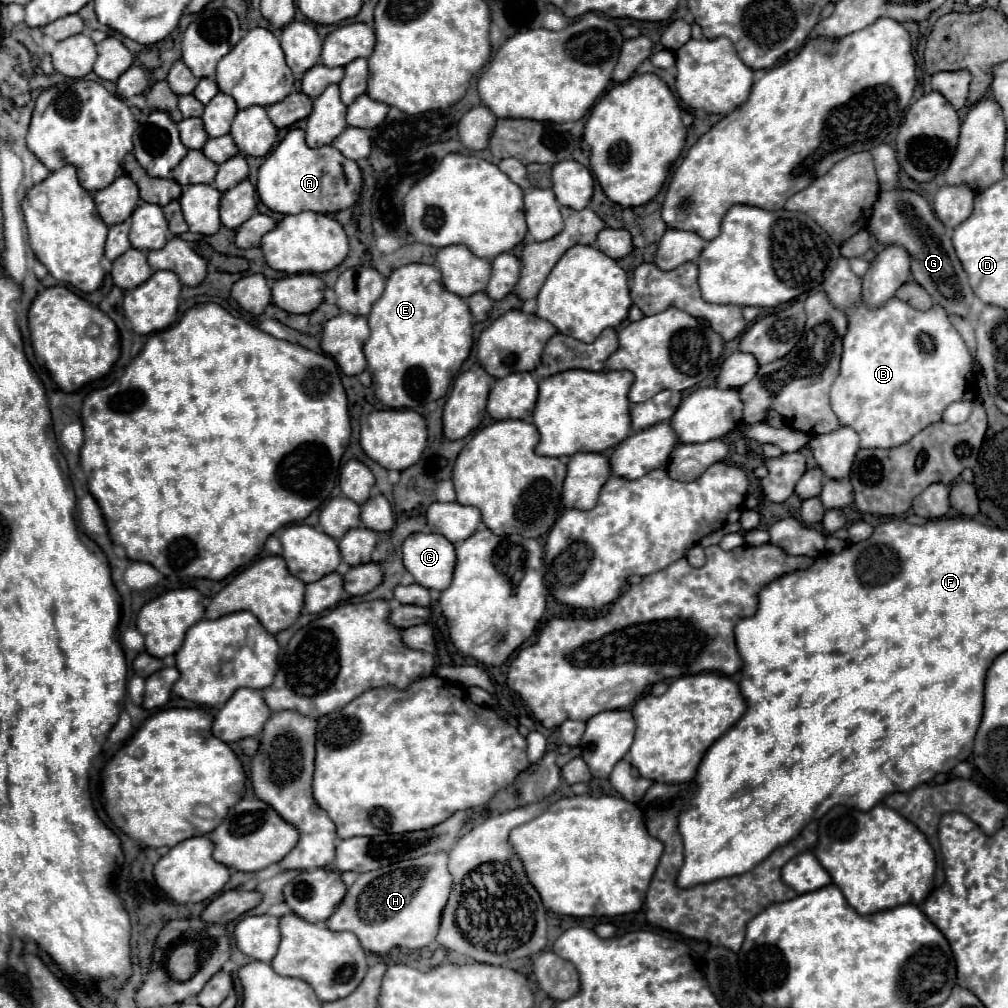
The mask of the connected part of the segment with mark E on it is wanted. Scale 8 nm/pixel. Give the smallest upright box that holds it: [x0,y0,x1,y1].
[363,263,473,409]

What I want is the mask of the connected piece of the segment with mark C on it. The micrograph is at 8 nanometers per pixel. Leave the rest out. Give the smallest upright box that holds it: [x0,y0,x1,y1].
[403,533,455,591]

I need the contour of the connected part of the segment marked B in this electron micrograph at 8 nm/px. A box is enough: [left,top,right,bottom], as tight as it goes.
[823,257,977,447]

